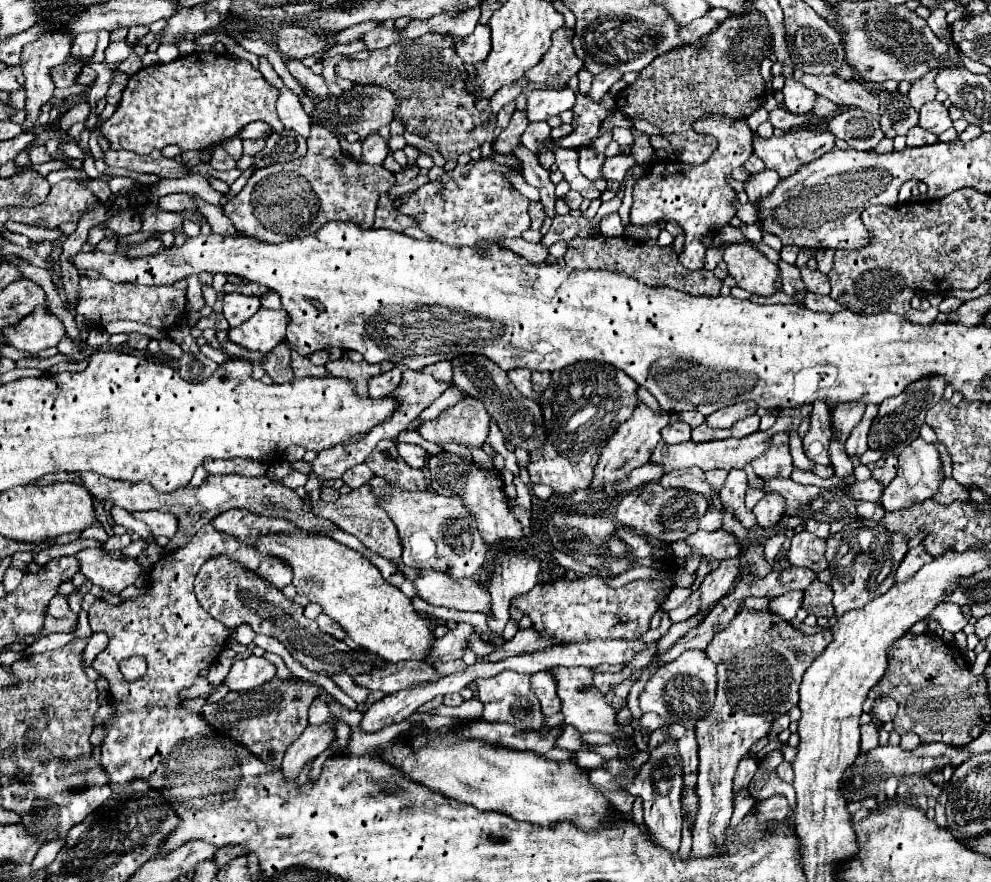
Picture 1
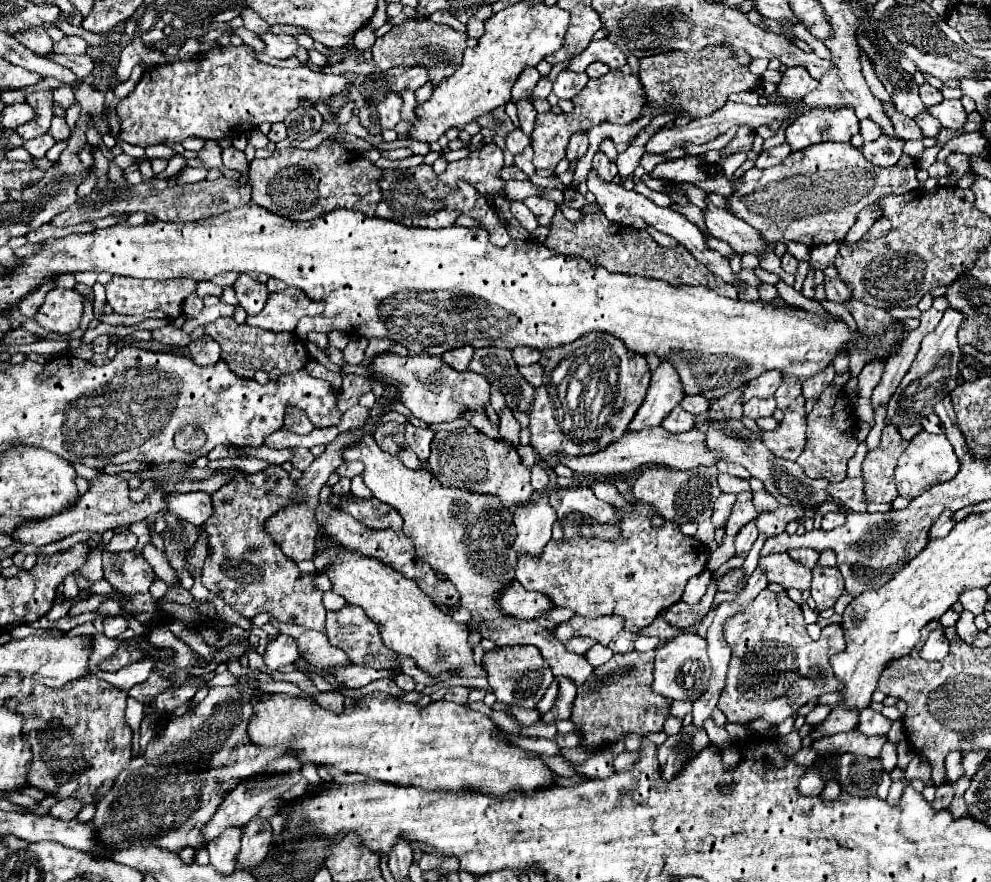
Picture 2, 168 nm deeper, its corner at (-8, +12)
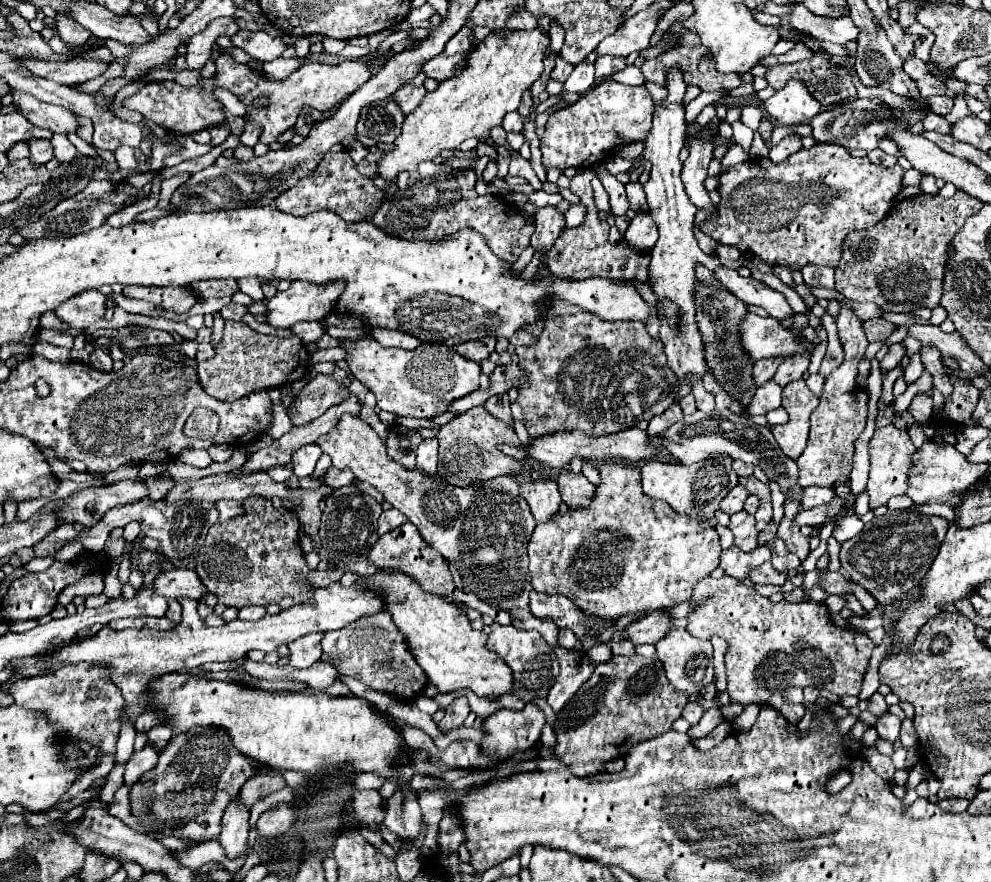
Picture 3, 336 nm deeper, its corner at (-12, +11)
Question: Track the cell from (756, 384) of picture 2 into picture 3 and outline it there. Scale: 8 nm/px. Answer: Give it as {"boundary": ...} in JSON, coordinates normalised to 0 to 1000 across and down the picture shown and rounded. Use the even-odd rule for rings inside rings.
{"boundary":[[[810,401],[810,404],[800,404],[800,406],[794,406],[792,410],[788,410],[788,415],[784,417],[780,431],[790,440],[794,438],[796,433],[800,431],[806,431],[810,429],[812,420],[816,415],[816,401]]]}

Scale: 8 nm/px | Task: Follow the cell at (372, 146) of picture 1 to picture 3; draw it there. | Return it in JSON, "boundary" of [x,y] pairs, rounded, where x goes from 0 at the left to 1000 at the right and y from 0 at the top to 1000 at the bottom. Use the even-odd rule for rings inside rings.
{"boundary":[[[407,98],[395,111],[403,118],[407,129],[413,129],[413,127],[417,127],[421,122],[421,118],[425,116],[427,109],[429,109],[429,100],[427,98],[423,98],[423,100],[419,100],[419,98]]]}

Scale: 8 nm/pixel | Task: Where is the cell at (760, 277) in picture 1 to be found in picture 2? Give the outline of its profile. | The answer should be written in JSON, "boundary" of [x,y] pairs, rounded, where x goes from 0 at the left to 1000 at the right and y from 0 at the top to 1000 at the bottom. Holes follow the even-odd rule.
{"boundary":[[[711,226],[711,255],[715,264],[728,273],[734,273],[744,287],[760,287],[764,289],[774,280],[770,271],[766,271],[766,262],[756,257],[752,251],[744,248],[738,239],[721,235],[715,226]]]}

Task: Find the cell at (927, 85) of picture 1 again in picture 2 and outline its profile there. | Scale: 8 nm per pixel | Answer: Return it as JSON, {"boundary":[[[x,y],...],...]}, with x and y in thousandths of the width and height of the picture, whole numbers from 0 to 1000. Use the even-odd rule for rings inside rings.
{"boundary":[[[937,94],[929,96],[929,101],[927,101],[927,108],[929,108],[929,115],[931,115],[933,119],[937,119],[937,121],[941,121],[941,119],[948,119],[948,117],[952,115],[952,108],[950,108],[950,103],[948,103],[948,101],[943,101],[943,99],[939,99]]]}

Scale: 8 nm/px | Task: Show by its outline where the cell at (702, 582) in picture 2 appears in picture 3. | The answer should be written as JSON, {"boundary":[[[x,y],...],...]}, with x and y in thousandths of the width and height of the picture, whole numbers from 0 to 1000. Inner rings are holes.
{"boundary":[[[713,653],[705,658],[699,667],[697,683],[699,692],[693,698],[693,717],[707,726],[728,721],[736,730],[732,755],[738,796],[748,800],[778,800],[796,819],[804,821],[812,810],[812,800],[790,794],[794,780],[820,778],[824,782],[835,780],[845,789],[867,787],[883,730],[867,717],[843,710],[832,685],[816,680],[806,685],[794,680],[778,683],[738,653],[726,658]]]}

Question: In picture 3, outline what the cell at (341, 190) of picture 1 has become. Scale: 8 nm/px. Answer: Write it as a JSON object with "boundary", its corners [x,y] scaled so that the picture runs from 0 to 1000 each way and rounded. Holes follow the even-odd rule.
{"boundary":[[[339,163],[326,177],[314,200],[308,200],[302,204],[302,209],[277,224],[277,236],[296,245],[310,245],[320,238],[336,238],[350,252],[362,252],[378,245],[378,240],[384,236],[386,222],[388,220],[378,213],[376,204],[360,193],[350,169],[345,163]]]}

